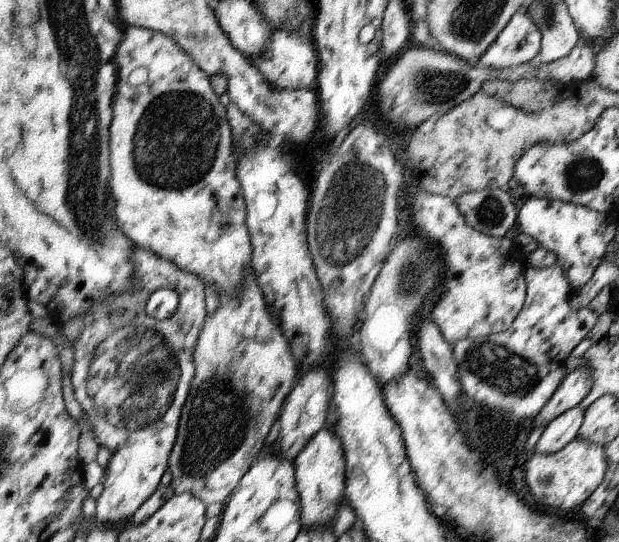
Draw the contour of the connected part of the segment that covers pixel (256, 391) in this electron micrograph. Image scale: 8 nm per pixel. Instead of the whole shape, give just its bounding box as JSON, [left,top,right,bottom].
[170,275,297,505]

